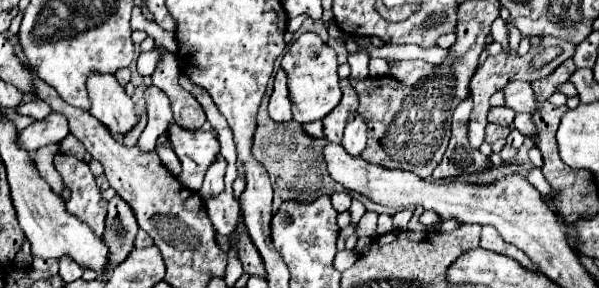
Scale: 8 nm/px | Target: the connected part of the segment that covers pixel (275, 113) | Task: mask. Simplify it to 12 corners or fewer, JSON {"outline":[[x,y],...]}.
{"outline":[[279,69],[269,101],[275,121],[291,119],[287,73]]}

